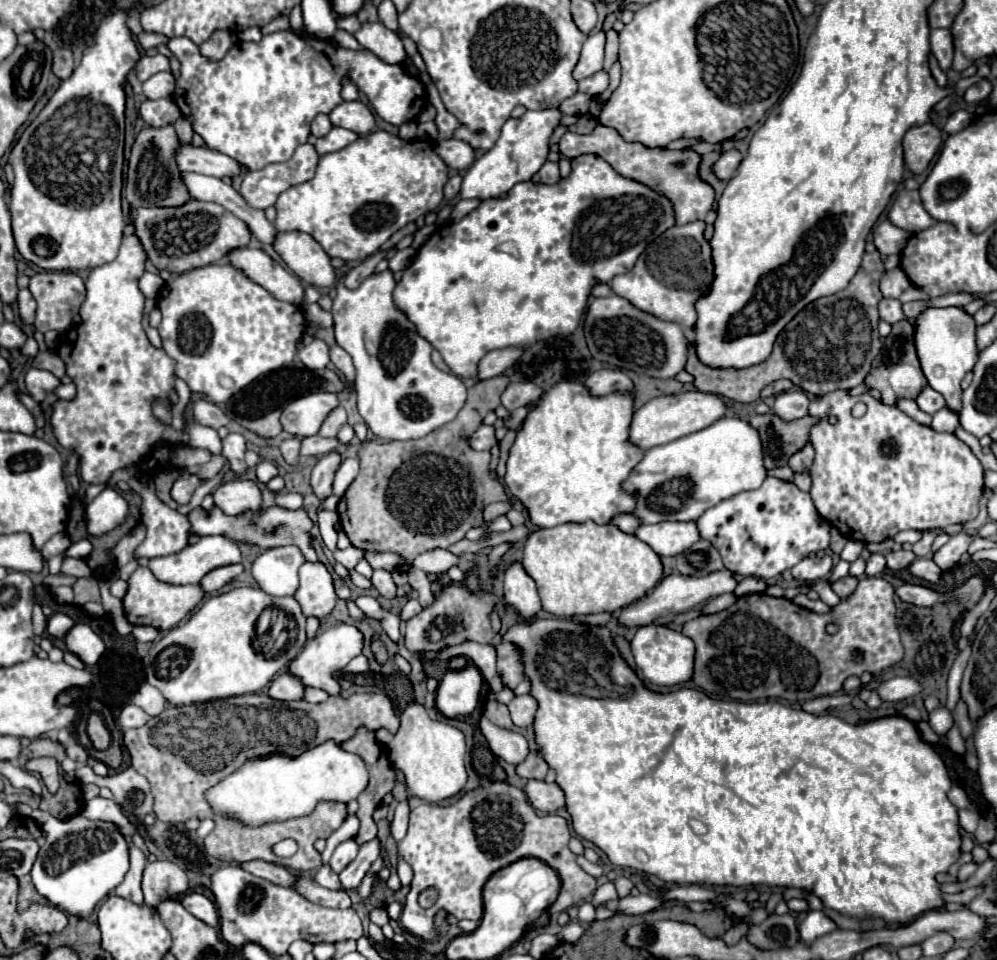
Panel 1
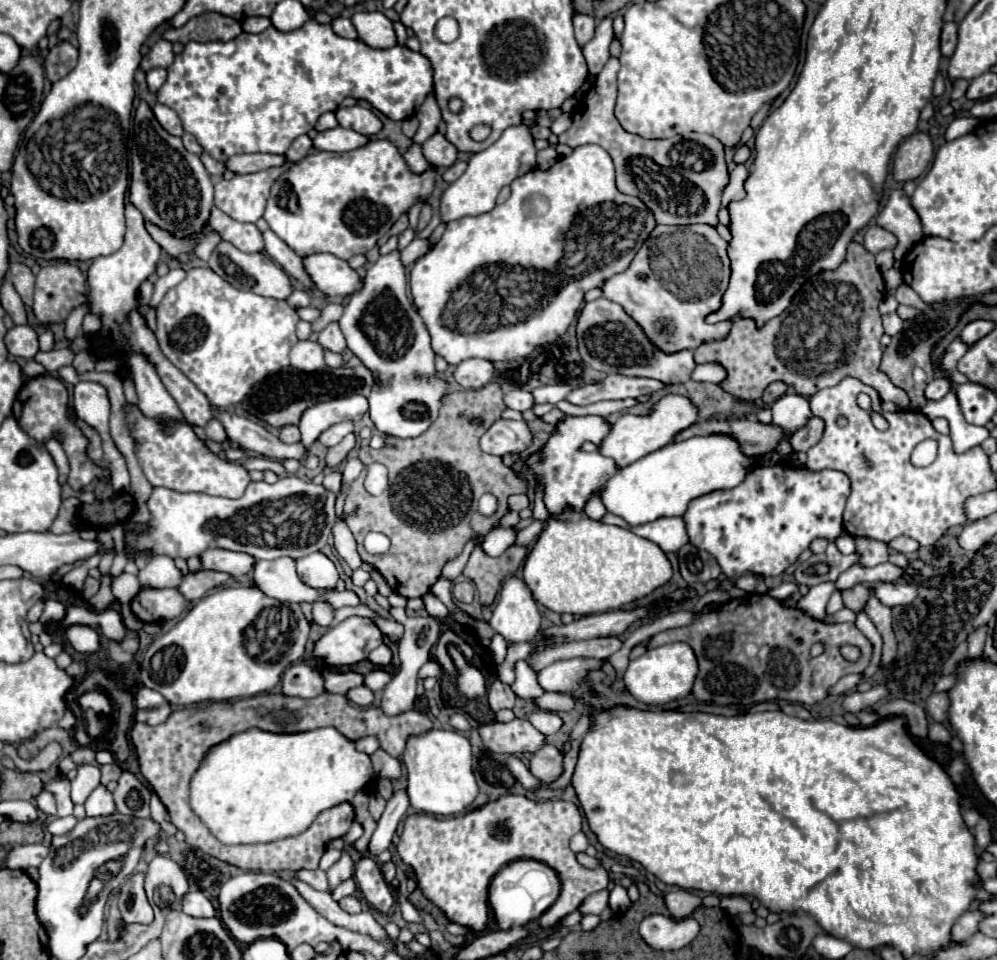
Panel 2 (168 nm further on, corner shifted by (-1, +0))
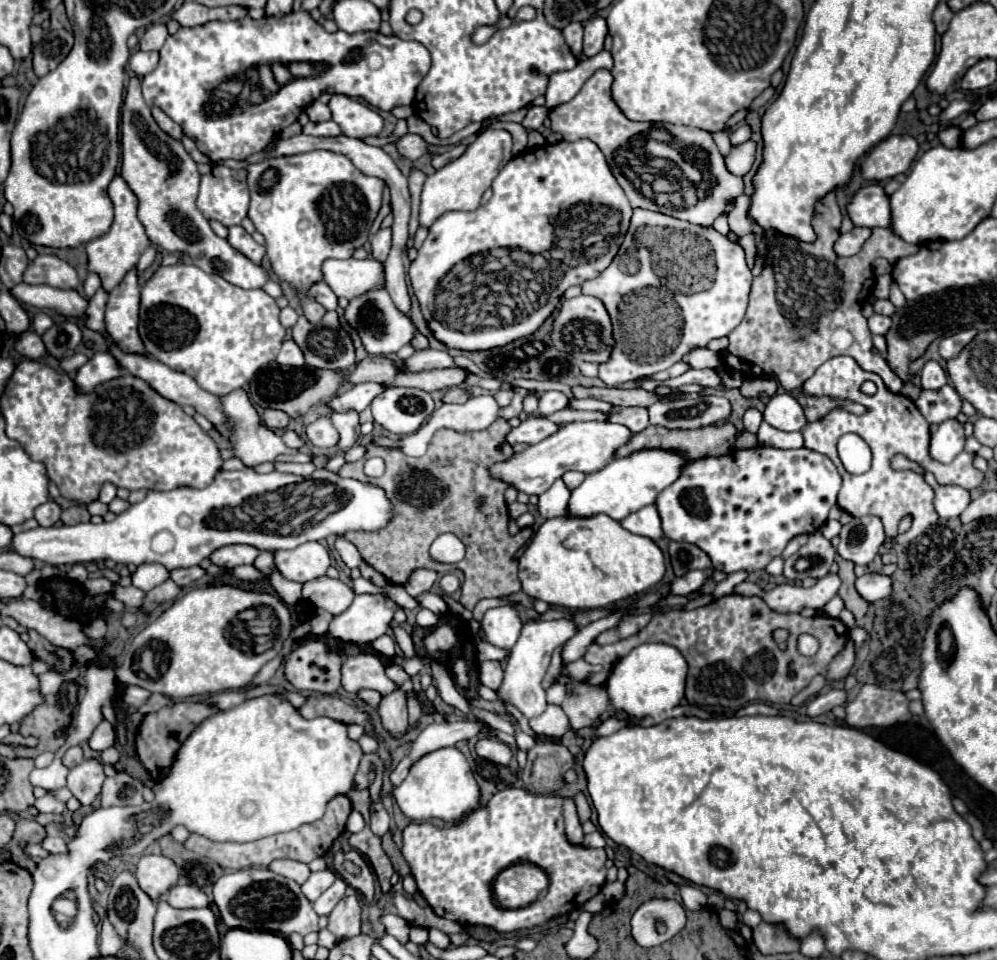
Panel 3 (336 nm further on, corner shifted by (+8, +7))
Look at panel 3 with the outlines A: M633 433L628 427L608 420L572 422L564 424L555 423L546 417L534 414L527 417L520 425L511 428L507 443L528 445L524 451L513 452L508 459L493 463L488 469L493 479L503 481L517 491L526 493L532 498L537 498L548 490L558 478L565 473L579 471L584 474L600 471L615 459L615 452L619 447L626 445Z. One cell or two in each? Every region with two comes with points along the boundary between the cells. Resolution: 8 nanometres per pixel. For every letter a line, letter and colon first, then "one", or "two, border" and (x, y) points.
A: two, border (561, 427), (543, 439), (528, 445)

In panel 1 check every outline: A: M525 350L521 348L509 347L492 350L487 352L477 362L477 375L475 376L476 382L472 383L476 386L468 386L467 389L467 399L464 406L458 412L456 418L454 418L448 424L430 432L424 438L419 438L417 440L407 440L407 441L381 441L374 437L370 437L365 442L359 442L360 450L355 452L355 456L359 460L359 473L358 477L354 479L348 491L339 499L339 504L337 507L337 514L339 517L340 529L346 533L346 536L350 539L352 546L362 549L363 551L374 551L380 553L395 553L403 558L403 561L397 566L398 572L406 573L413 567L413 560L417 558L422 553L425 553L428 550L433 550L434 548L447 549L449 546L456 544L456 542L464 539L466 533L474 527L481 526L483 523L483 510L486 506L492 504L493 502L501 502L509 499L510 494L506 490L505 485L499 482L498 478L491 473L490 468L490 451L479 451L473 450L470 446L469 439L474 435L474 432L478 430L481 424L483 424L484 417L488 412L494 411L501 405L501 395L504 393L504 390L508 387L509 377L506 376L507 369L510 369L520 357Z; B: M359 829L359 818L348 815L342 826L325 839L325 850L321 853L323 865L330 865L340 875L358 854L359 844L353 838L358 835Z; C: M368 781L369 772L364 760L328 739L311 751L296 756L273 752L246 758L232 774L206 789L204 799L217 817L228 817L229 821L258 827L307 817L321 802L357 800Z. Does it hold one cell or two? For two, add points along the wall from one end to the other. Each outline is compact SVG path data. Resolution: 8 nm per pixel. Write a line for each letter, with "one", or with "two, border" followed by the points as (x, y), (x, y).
A: two, border (505, 374), (490, 377), (476, 381)
B: two, border (352, 839), (342, 841), (333, 850), (329, 857), (329, 864)
C: one

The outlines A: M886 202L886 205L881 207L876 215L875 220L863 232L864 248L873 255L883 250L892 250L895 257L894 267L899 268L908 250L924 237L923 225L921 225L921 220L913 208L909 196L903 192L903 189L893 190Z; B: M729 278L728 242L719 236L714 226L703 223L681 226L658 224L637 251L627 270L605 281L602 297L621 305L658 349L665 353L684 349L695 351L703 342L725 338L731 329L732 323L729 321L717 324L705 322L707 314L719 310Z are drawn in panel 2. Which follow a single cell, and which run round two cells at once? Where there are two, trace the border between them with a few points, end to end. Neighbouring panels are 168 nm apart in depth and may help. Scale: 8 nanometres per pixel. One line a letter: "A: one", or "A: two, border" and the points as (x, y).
A: two, border (874, 220), (896, 237), (897, 242), (892, 251)
B: one

